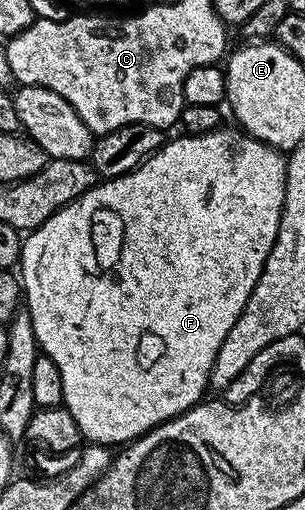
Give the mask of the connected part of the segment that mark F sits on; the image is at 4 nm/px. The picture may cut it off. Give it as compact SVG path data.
M224 126L209 134L179 134L176 140L168 139L162 148L151 153L150 158L139 167L123 176L113 176L96 183L94 188L81 194L81 198L69 202L60 212L55 212L53 218L45 221L41 227L30 229L22 241L21 283L25 293L25 311L31 316L35 341L39 343L42 355L53 358L53 362L57 362L57 370L61 370L62 407L73 414L73 422L77 422L84 441L126 446L158 424L188 412L204 399L203 391L208 391L211 371L221 344L225 342L229 330L233 330L233 322L237 322L245 310L273 250L281 222L287 181L284 153L261 143L242 130L232 128Z

